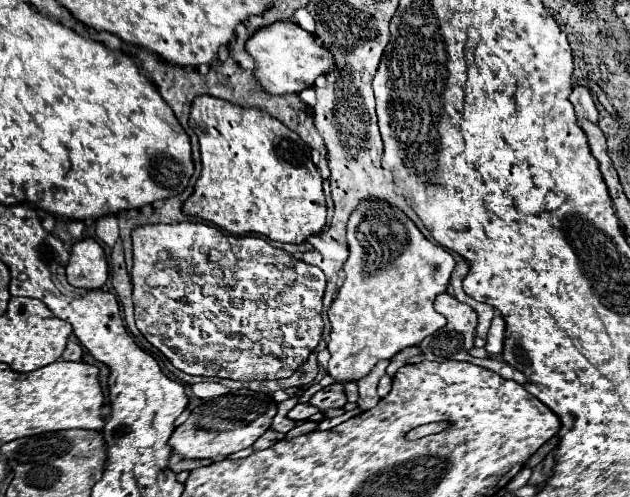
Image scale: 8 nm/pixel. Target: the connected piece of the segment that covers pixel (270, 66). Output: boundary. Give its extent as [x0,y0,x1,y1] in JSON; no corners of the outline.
[246,21,334,95]

